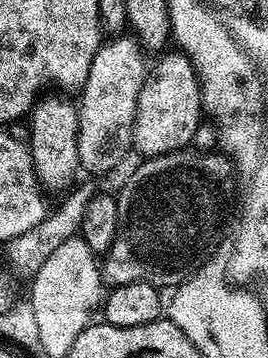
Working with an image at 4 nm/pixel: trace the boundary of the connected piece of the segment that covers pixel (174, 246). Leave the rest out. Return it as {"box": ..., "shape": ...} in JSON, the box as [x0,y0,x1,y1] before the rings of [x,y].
{"box":[101,149,236,289],"shape":[[[183,149],[181,151],[173,151],[167,155],[152,155],[141,160],[135,166],[131,175],[125,176],[123,185],[119,191],[116,191],[118,200],[118,232],[112,241],[109,249],[104,252],[104,258],[101,260],[101,277],[111,288],[120,285],[128,285],[129,283],[152,283],[159,289],[173,289],[179,283],[183,283],[185,279],[190,278],[203,263],[211,258],[213,252],[217,251],[224,243],[224,232],[226,227],[226,214],[230,211],[230,202],[236,199],[236,172],[233,164],[226,158],[225,154],[218,155],[197,155],[194,149]]]}

